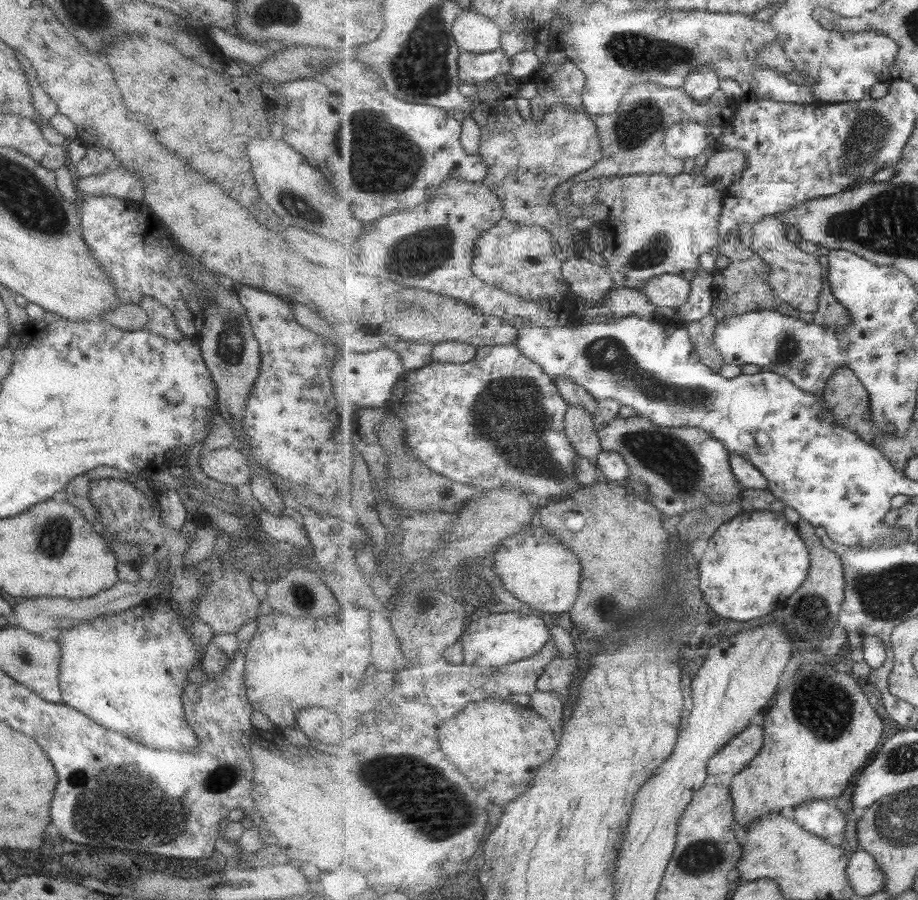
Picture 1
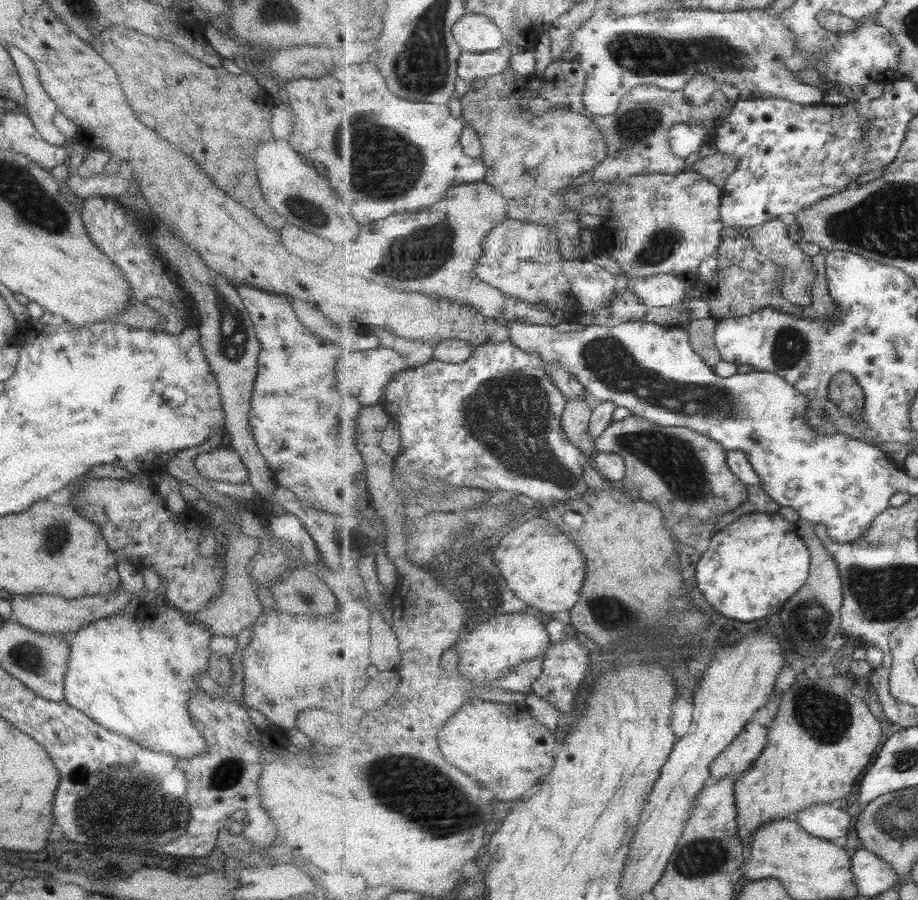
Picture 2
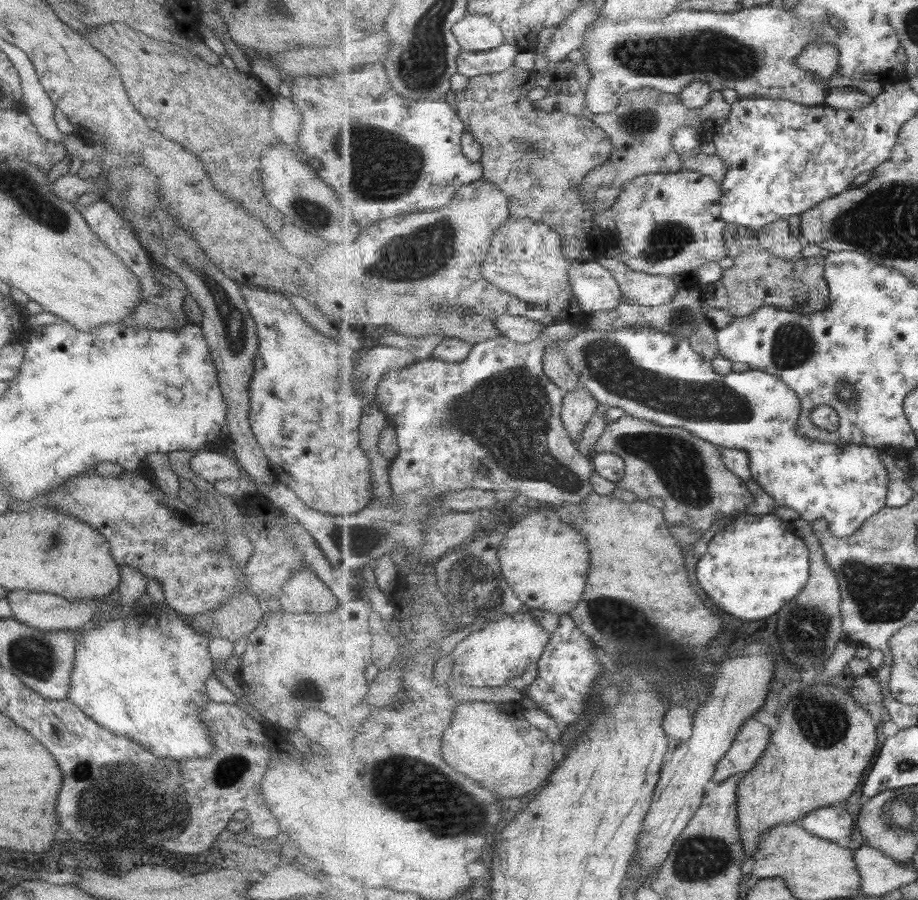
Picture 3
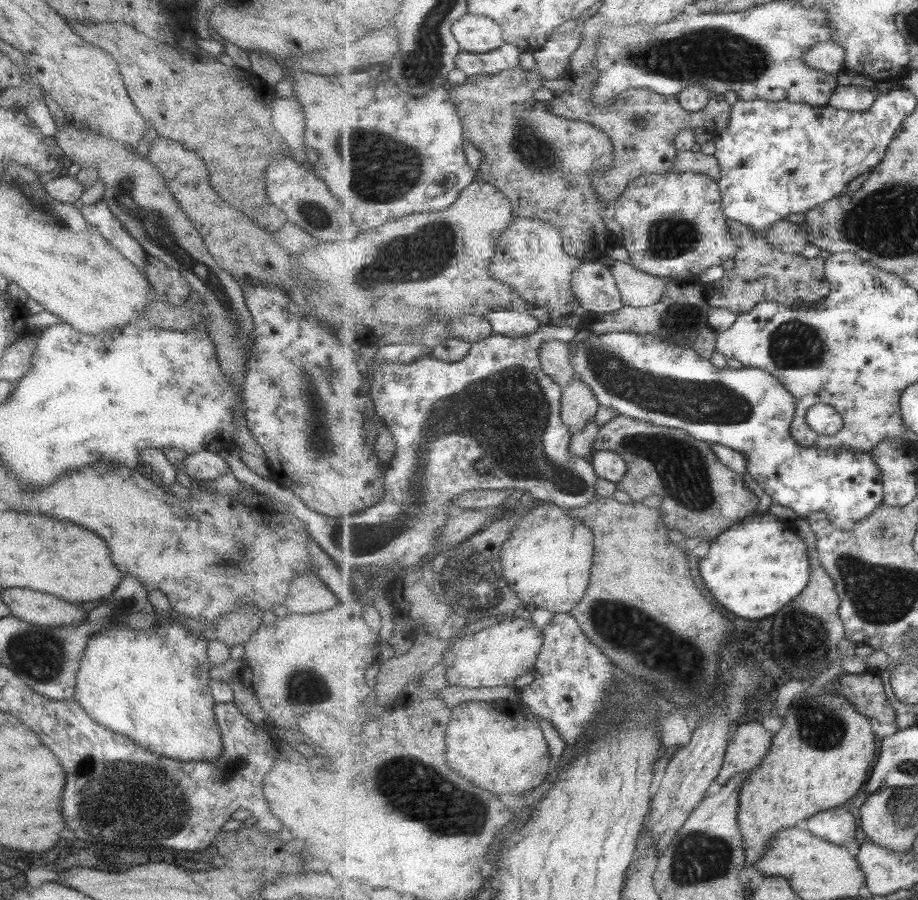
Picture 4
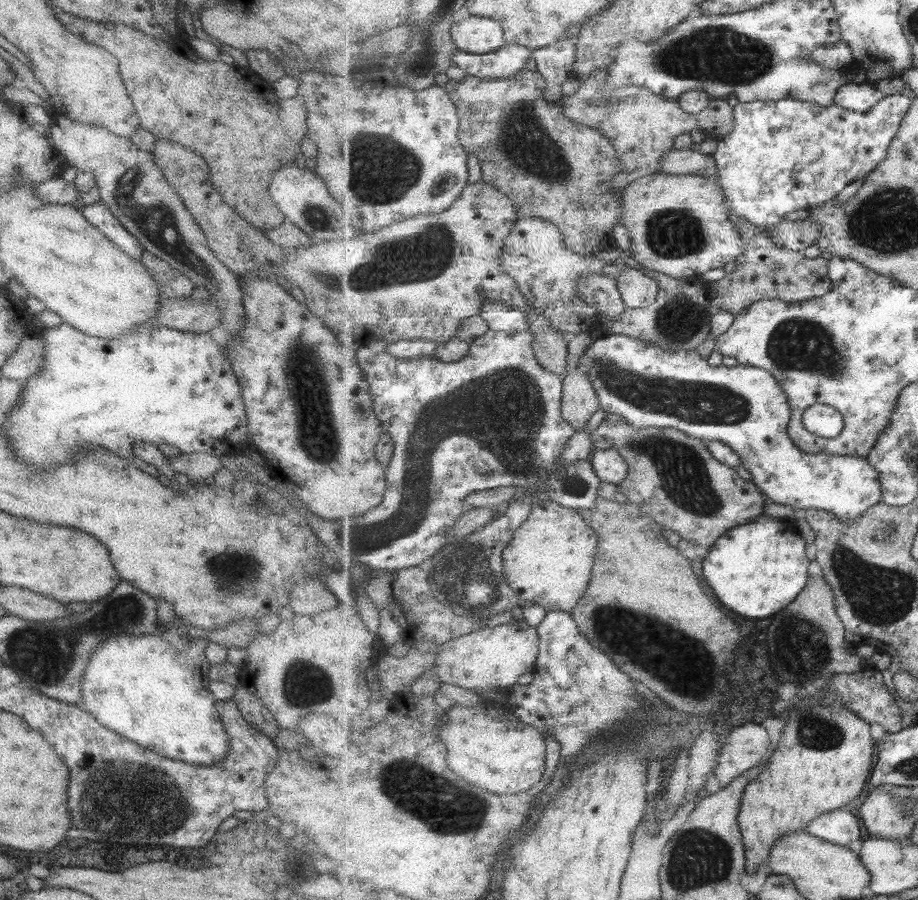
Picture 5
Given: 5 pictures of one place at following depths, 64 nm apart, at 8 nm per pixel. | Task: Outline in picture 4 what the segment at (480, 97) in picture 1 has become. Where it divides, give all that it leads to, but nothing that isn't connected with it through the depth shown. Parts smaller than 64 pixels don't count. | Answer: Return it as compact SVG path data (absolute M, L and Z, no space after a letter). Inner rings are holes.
M520 65L497 75L467 76L465 83L462 85L450 86L449 91L452 101L456 104L456 107L460 112L464 128L464 139L466 142L474 144L476 149L482 154L484 165L481 167L480 177L487 180L489 183L494 184L501 192L510 198L516 217L543 219L544 221L559 227L563 234L563 238L565 238L566 251L570 255L581 259L591 260L591 258L597 258L598 249L601 248L602 241L606 238L605 236L607 236L608 230L603 218L614 213L614 204L607 203L606 200L603 200L602 196L598 193L598 190L594 187L594 176L604 170L609 170L614 165L614 162L616 162L614 144L609 138L609 135L606 132L603 132L599 127L583 120L575 121L552 114L545 102L535 100L535 92L544 88L543 80L544 78L540 76L536 70L527 70Z

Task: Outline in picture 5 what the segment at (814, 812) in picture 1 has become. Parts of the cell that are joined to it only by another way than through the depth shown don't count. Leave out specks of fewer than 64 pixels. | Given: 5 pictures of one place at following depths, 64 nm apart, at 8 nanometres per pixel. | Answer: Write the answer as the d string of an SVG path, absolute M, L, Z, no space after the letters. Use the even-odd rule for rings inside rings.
M844 808L817 818L806 831L833 844L849 846L859 840L859 819Z

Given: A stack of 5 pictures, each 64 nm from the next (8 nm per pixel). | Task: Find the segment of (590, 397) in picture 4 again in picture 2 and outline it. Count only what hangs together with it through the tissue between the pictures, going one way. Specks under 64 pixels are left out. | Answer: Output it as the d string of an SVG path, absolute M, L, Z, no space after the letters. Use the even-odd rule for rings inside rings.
M590 397L569 399L562 416L564 431L573 444L577 445L585 454L595 455L595 438L588 434L590 431L590 420L596 408L596 401Z

